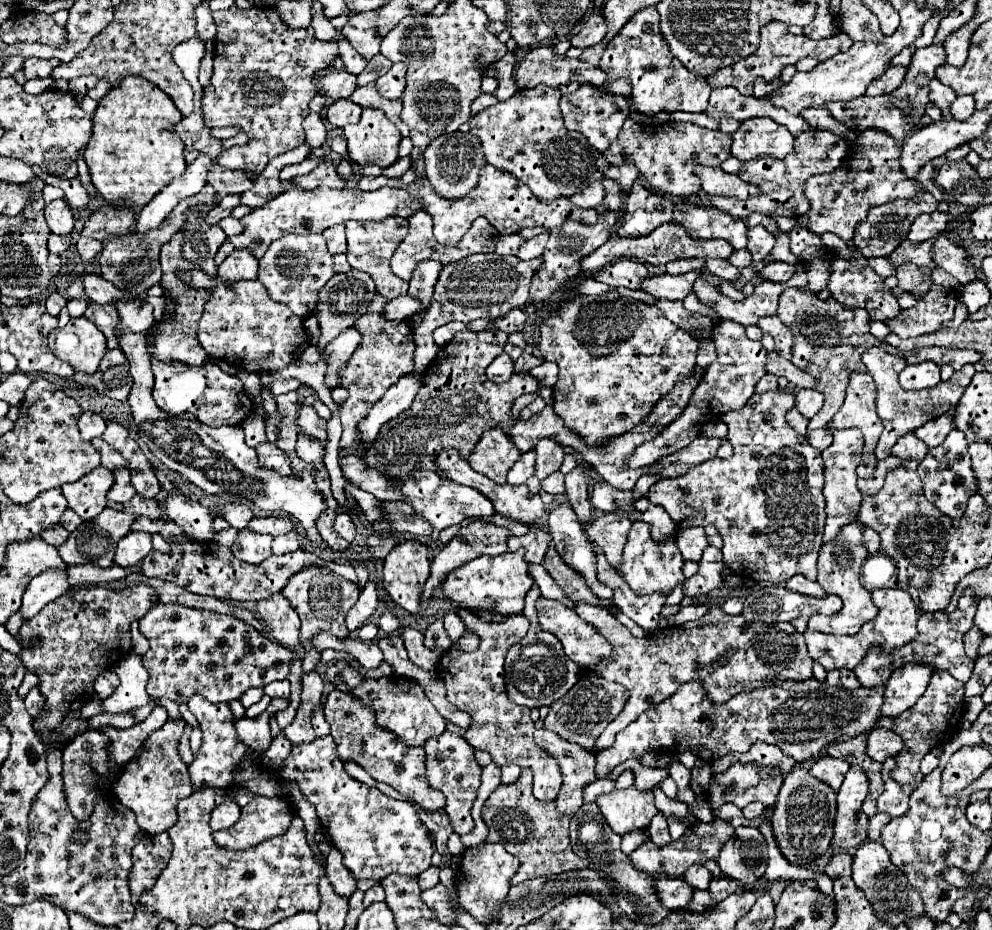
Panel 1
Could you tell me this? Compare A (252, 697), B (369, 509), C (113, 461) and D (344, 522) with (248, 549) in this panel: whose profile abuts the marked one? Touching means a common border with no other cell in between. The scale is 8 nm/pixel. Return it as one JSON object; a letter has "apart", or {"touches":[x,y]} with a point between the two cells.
{"A":"apart","B":"apart","C":"apart","D":"apart"}

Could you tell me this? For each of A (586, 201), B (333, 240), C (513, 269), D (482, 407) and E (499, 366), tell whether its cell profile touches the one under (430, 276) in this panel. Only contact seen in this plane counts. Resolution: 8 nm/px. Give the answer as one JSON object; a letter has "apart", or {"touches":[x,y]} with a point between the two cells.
{"A":"apart","B":"apart","C":{"touches":[434,288]},"D":"apart","E":"apart"}

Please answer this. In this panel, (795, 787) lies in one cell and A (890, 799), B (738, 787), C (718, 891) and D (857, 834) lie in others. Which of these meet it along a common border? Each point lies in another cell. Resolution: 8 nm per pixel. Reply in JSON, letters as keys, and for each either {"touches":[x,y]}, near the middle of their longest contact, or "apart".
{"A":"apart","B":{"touches":[778,791]},"C":"apart","D":{"touches":[833,822]}}

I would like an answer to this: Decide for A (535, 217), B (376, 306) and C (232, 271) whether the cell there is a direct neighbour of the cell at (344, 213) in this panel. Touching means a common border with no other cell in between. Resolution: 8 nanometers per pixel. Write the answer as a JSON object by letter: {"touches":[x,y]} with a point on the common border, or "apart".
{"A":{"touches":[415,197]},"B":"apart","C":{"touches":[249,251]}}

